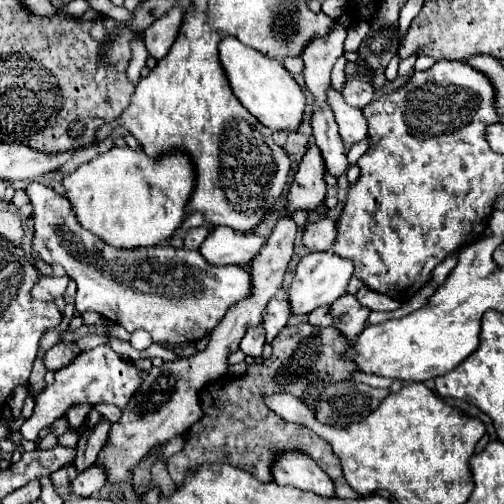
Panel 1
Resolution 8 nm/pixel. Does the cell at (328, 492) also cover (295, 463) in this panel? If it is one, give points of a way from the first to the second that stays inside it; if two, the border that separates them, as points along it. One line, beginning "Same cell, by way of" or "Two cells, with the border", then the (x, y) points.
Same cell, by way of (311, 479)

